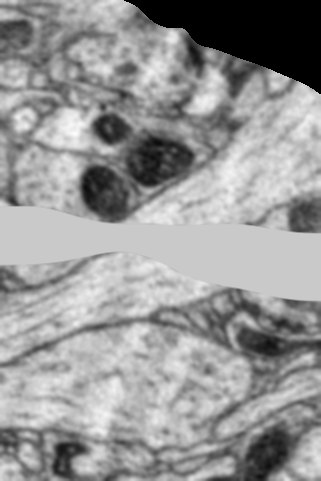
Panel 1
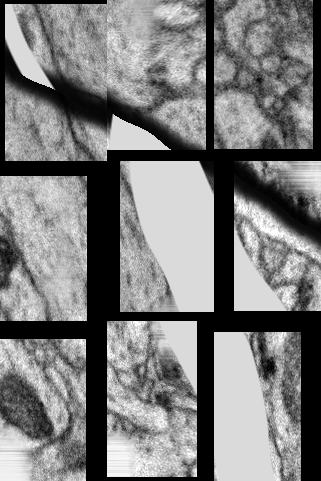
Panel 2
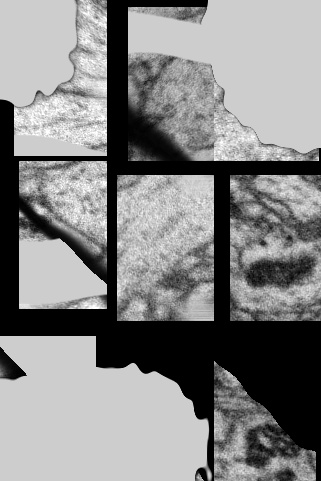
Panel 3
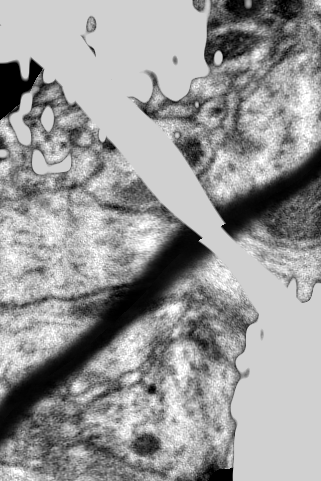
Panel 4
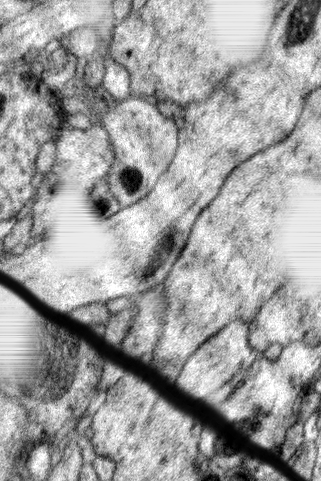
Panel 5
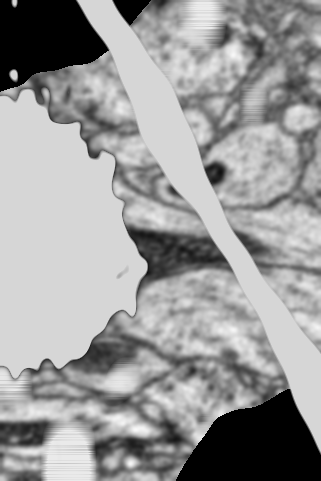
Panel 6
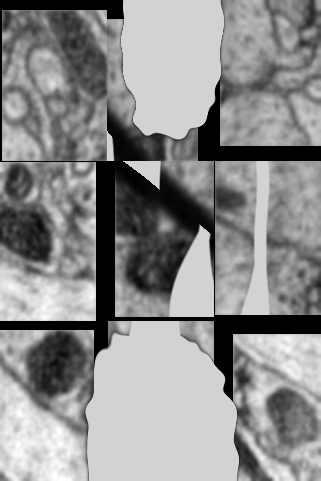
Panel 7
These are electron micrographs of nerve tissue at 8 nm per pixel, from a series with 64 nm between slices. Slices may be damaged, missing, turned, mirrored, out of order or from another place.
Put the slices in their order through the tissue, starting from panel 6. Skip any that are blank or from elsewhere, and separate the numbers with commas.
6, 4, 5, 3, 2, 1, 7

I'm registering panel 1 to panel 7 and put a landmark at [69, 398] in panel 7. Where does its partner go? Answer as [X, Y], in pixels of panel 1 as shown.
[134, 194]

